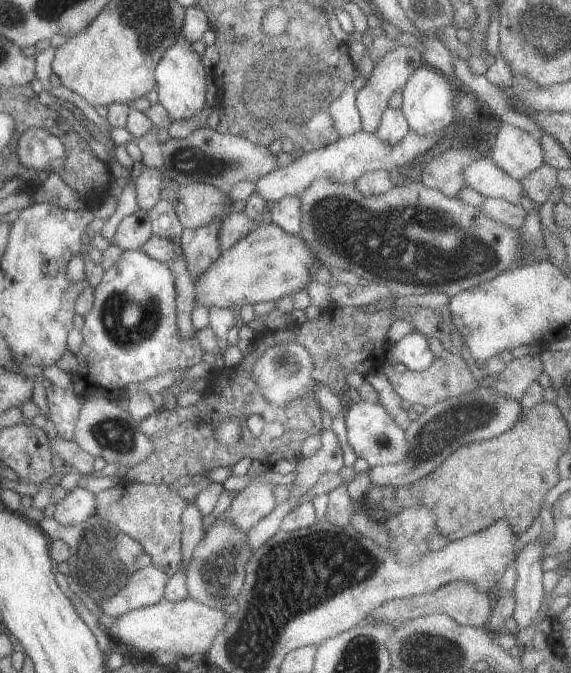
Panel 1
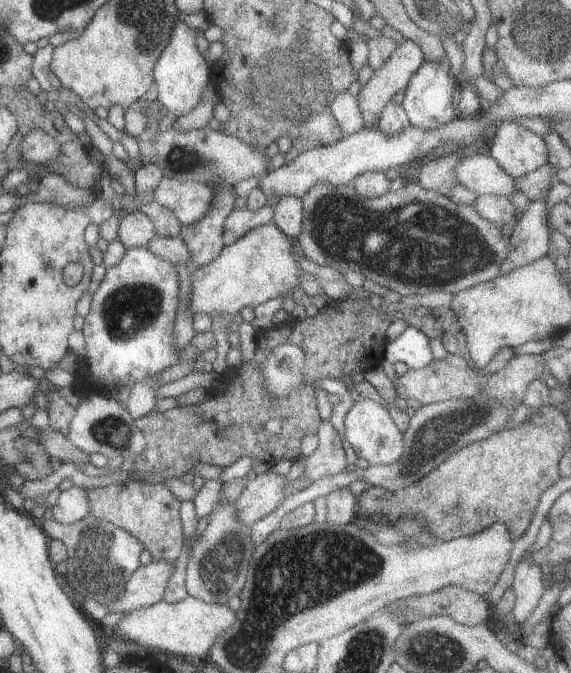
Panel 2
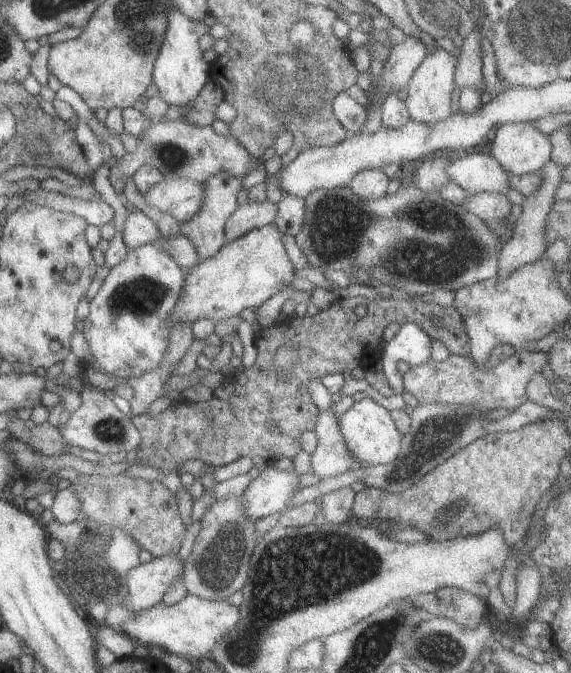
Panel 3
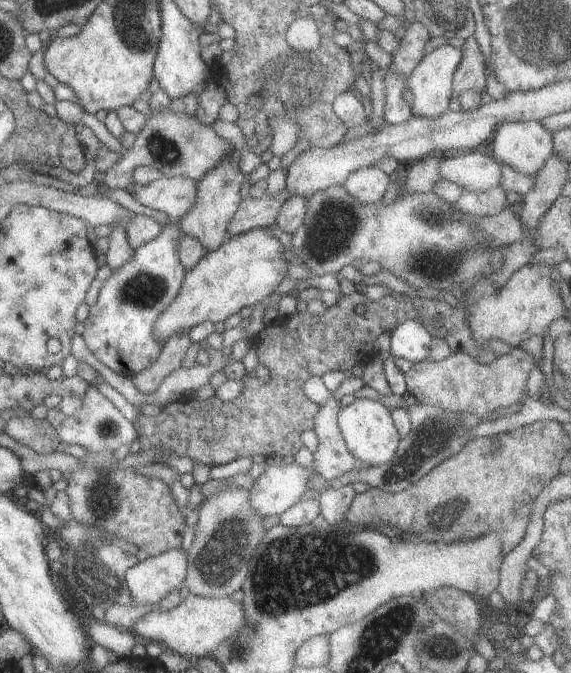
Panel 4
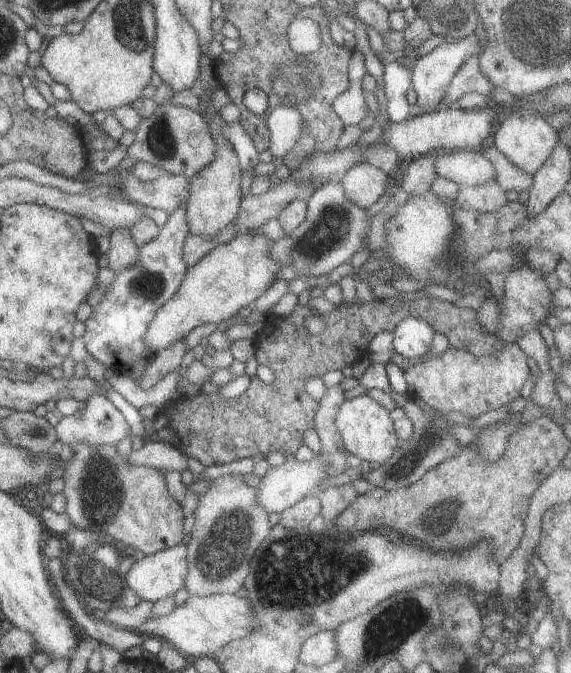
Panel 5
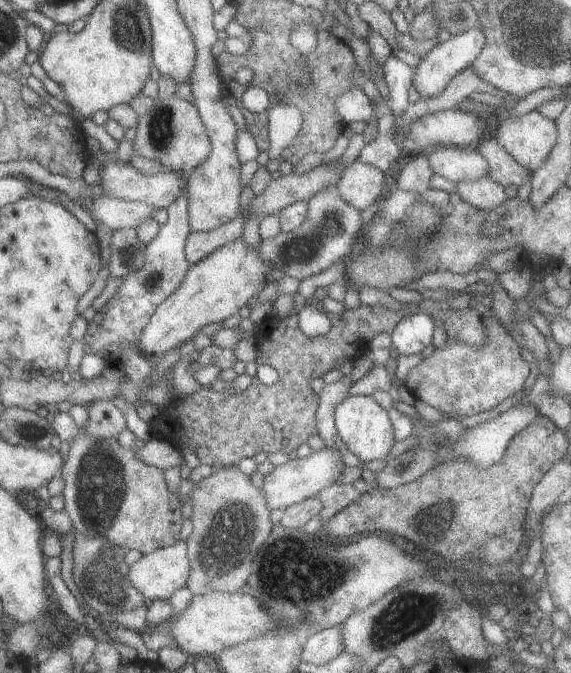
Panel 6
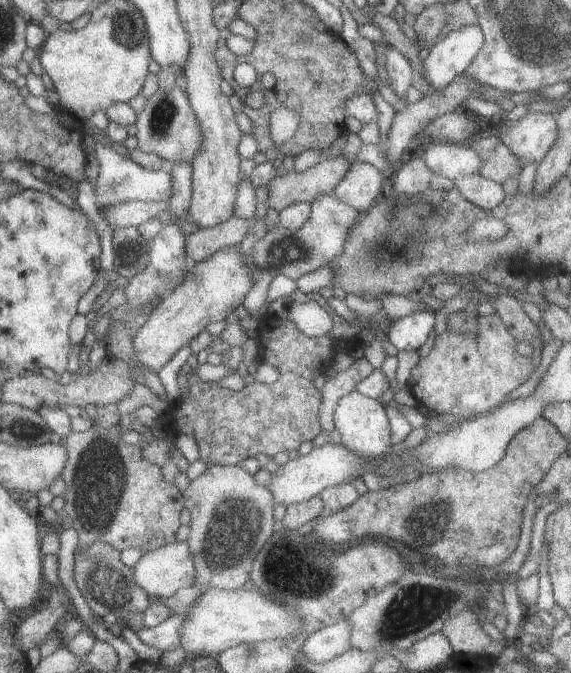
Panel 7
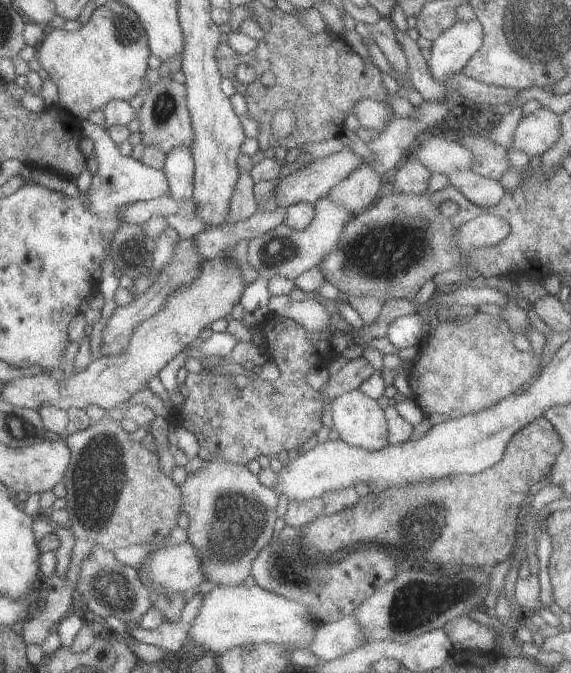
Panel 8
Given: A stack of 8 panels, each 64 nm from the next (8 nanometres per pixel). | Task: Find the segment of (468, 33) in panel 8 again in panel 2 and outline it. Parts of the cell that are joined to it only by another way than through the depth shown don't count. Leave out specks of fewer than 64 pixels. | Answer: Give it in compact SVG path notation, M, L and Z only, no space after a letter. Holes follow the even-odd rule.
M447 59L431 60L431 62L424 60L403 88L404 96L400 105L407 116L408 124L421 130L435 130L441 124L457 117L456 110L451 107L451 96L457 86L457 79L449 72Z

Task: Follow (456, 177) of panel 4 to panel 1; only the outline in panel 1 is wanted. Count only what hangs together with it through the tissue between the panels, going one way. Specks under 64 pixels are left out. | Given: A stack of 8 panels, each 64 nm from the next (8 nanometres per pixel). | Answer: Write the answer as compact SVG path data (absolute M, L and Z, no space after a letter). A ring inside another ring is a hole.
M489 157L477 158L463 168L463 182L484 197L506 200L519 205L524 196L518 180L499 170Z

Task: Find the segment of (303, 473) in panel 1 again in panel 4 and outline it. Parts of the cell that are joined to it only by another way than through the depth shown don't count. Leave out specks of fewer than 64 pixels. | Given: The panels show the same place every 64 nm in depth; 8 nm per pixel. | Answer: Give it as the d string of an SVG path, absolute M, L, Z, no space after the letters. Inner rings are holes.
M330 393L325 404L317 409L313 417L312 429L318 444L312 453L312 469L314 474L323 476L325 480L333 479L358 465L357 460L346 449L337 428L336 416L339 409L339 400Z

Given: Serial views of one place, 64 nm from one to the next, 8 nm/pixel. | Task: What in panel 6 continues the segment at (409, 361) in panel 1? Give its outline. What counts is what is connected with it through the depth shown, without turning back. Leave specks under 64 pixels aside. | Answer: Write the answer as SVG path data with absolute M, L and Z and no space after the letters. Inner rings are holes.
M424 313L401 318L389 332L392 348L397 354L419 353L432 340L434 321Z

